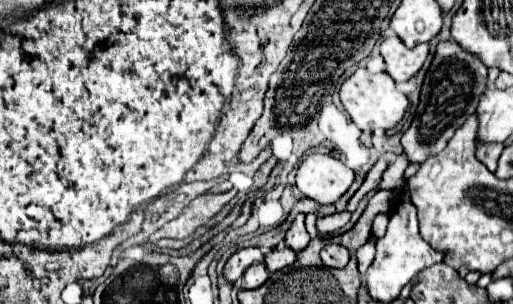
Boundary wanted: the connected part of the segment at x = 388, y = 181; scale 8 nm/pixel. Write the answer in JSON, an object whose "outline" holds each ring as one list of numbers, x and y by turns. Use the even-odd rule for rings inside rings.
{"outline":[[399,155,397,159,395,159,395,163,391,163,389,167,387,167,387,171,383,173,383,179,381,179,381,189,389,189,389,191,393,191,393,189,399,189,399,187,403,187,405,185,405,181,403,181,403,171,407,169,407,157,405,155]]}

